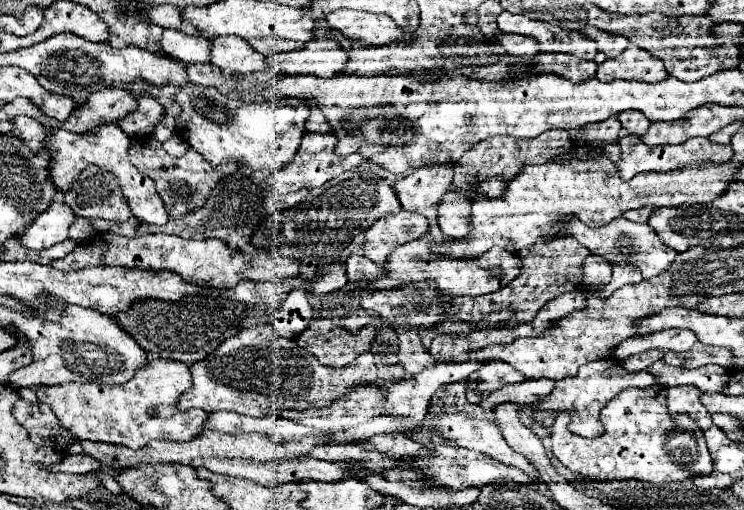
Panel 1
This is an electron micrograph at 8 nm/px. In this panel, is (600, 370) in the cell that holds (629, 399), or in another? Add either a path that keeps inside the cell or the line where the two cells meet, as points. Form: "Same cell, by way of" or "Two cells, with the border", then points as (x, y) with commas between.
Two cells, with the border (592, 439), (601, 436), (605, 432), (599, 415), (602, 408), (612, 398), (630, 388), (647, 388), (657, 383)

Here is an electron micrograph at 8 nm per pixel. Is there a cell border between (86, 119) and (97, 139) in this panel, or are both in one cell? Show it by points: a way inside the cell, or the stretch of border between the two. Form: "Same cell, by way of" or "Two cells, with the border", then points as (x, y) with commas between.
Two cells, with the border (59, 125), (61, 127), (64, 127), (66, 130), (71, 130), (75, 133), (87, 133), (90, 130), (100, 127), (101, 125), (117, 123)

